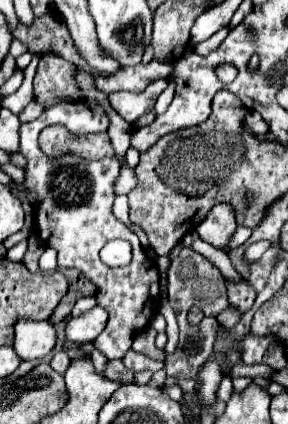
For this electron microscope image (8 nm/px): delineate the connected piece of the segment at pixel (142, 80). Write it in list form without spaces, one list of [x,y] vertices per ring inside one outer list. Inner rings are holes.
[[[152,60],[148,66],[138,64],[138,66],[130,66],[130,68],[120,68],[116,72],[116,76],[110,78],[96,78],[96,86],[104,92],[114,92],[114,90],[144,90],[148,86],[148,82],[156,80],[156,78],[166,78],[170,74],[172,66],[166,66],[162,62]]]

